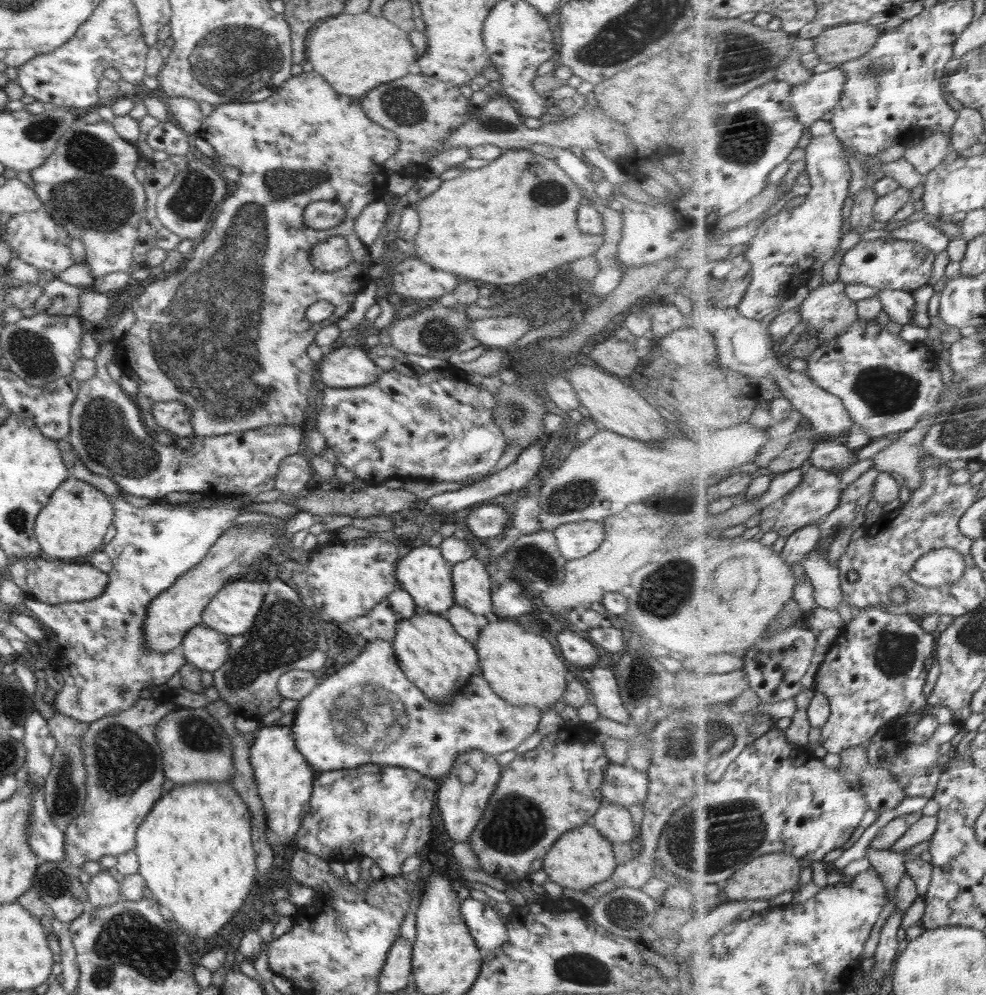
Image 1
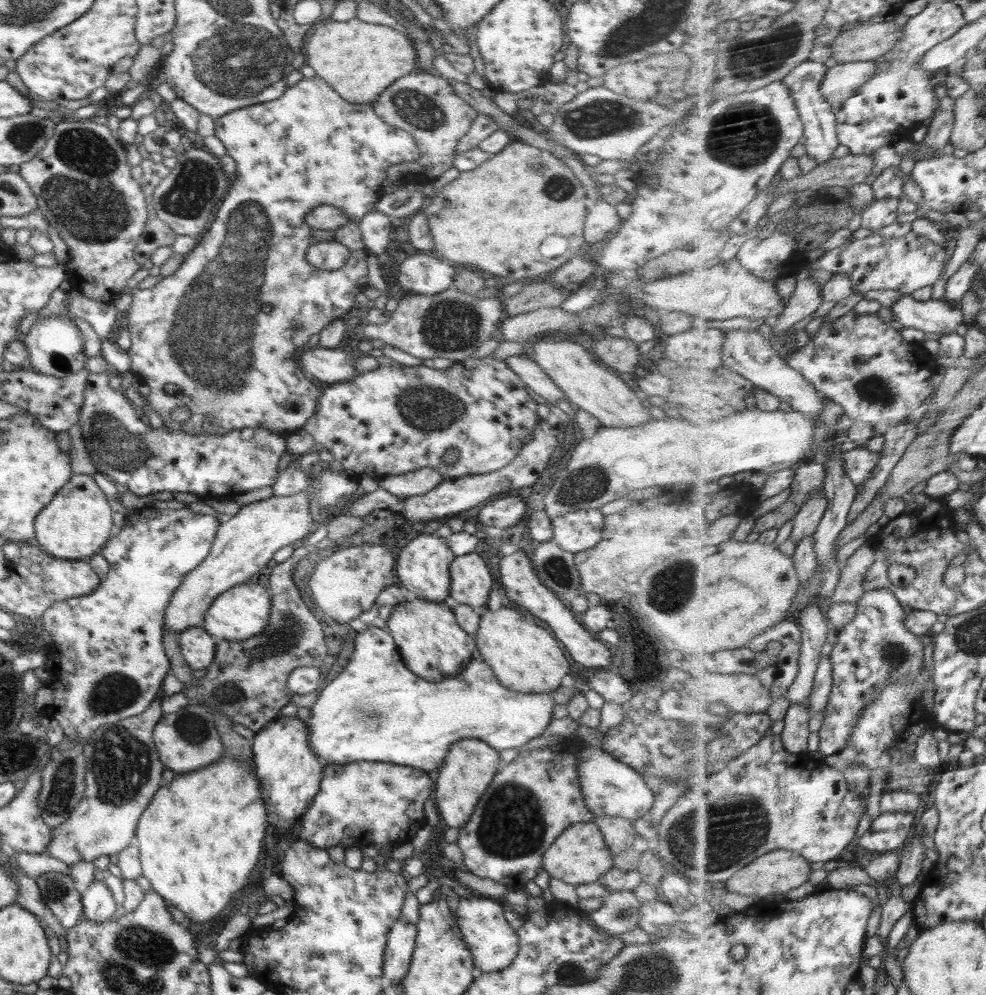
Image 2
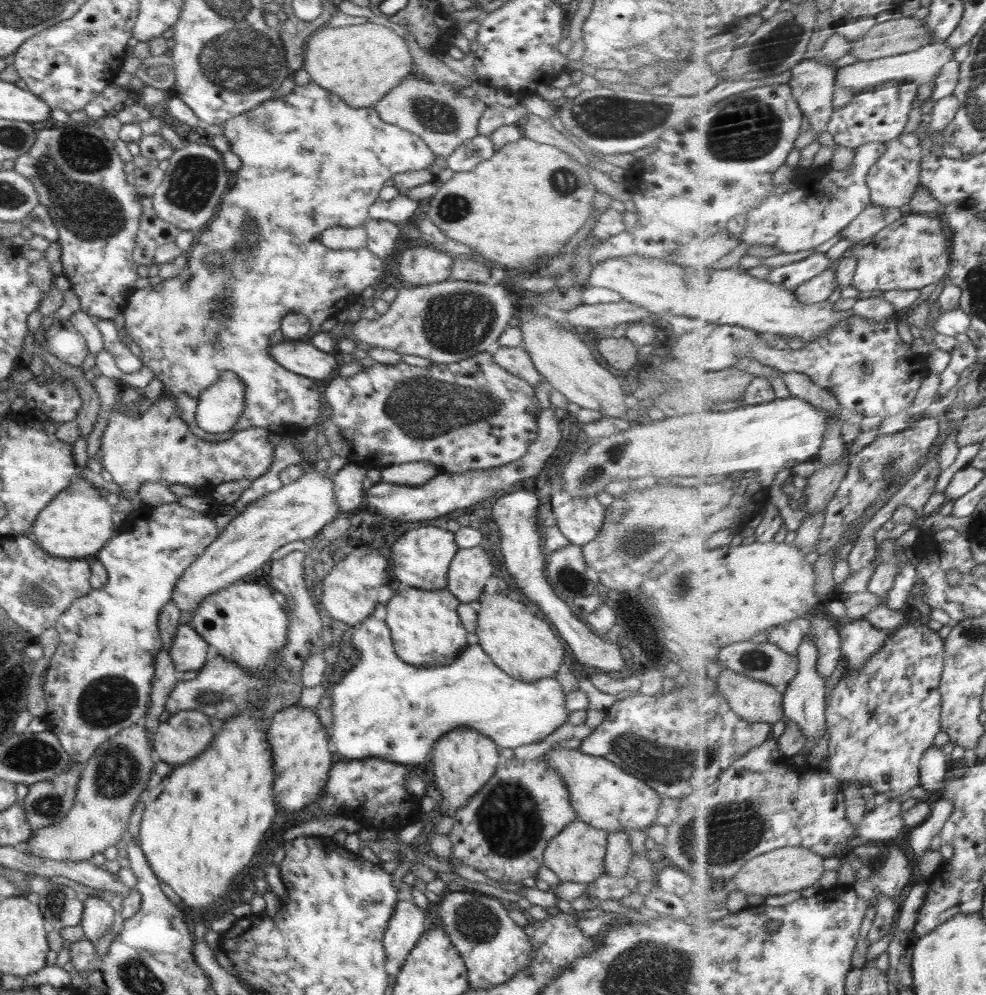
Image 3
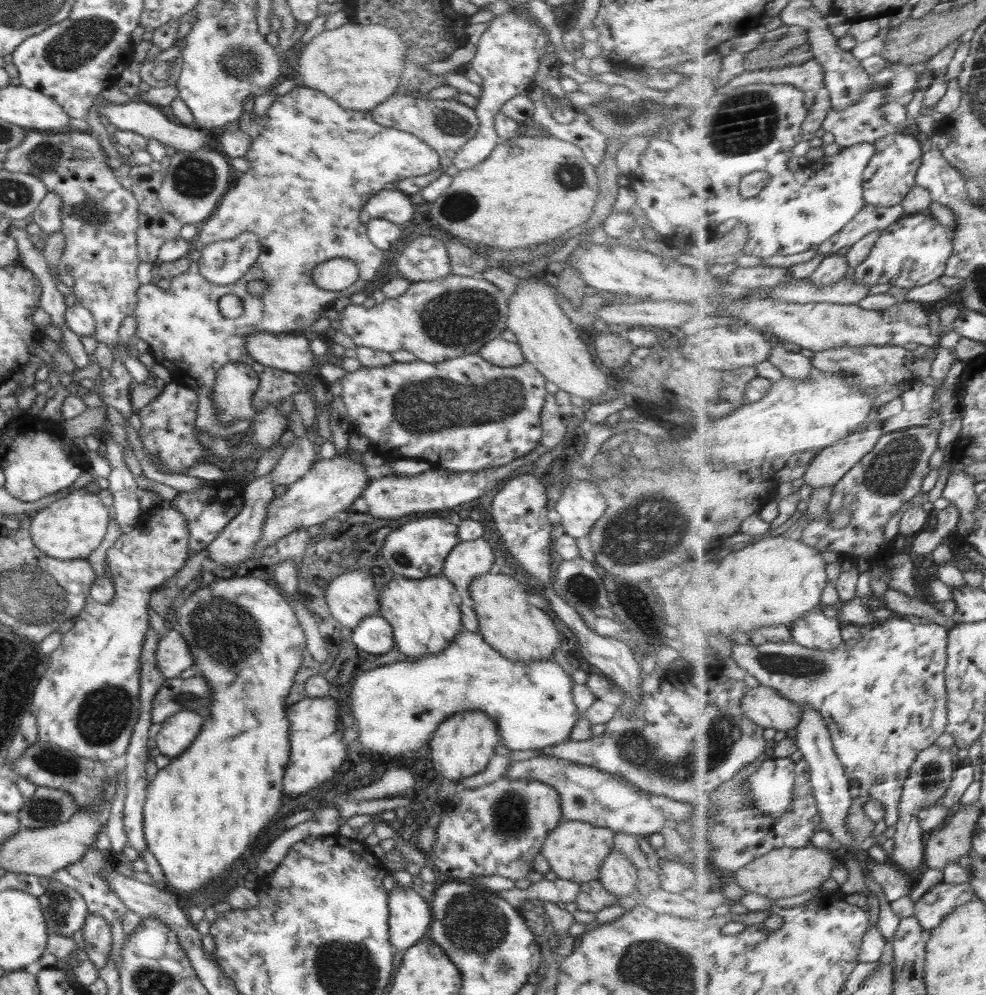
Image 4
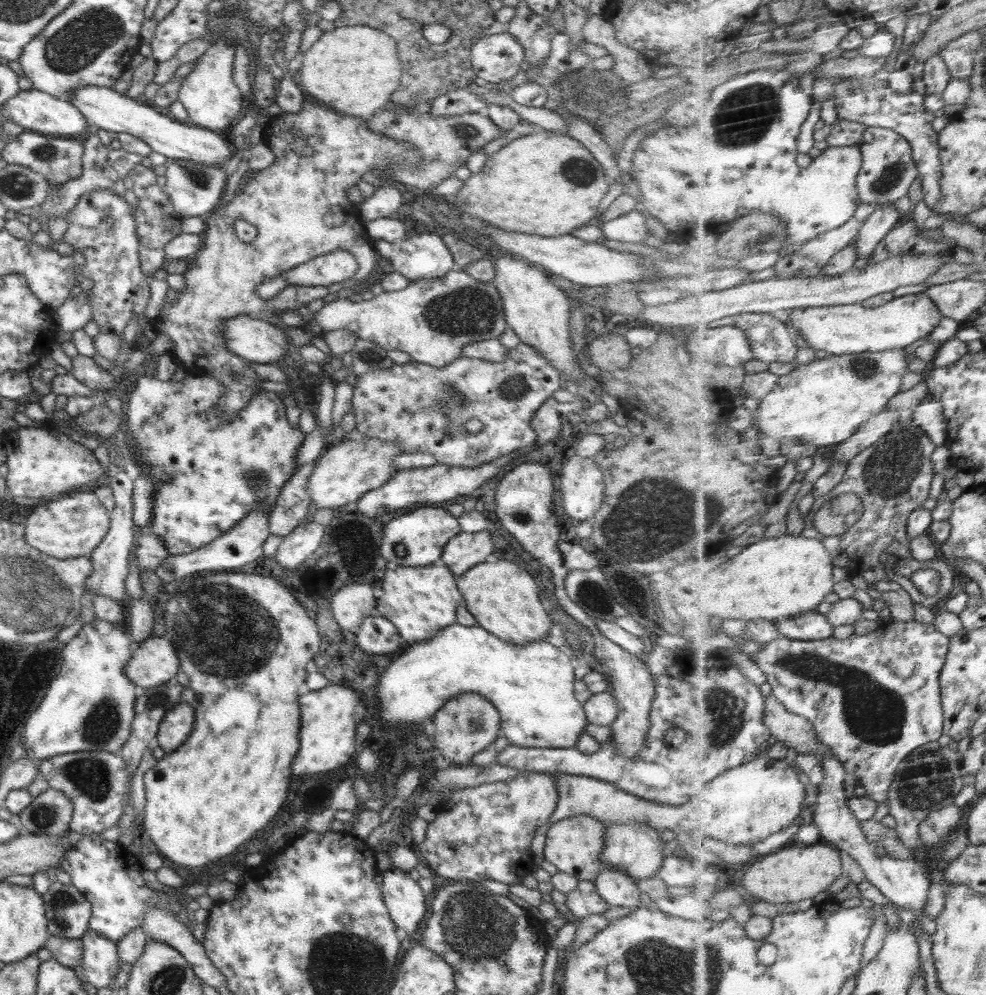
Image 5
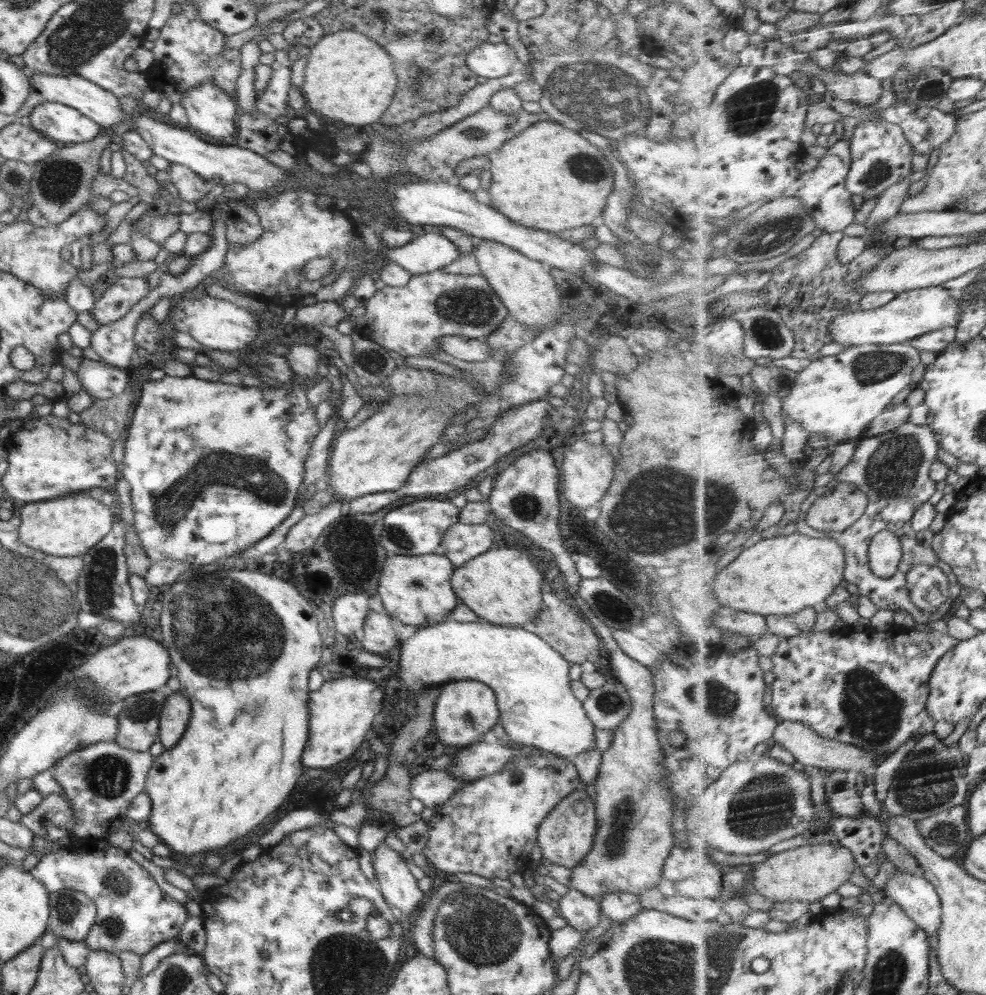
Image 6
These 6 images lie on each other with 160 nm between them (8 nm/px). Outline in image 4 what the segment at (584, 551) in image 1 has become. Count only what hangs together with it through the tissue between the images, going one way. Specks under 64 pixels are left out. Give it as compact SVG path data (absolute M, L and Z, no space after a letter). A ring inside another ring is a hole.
M574 479L564 488L555 509L564 532L579 539L590 534L606 507L604 496L591 480Z

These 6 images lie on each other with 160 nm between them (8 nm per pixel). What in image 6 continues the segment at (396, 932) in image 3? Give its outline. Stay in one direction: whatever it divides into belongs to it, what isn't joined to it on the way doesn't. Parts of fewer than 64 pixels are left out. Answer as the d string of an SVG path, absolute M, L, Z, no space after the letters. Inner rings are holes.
M385 842L373 850L371 858L376 871L375 884L386 902L396 913L411 916L427 894L420 891L416 878L407 866L408 862Z

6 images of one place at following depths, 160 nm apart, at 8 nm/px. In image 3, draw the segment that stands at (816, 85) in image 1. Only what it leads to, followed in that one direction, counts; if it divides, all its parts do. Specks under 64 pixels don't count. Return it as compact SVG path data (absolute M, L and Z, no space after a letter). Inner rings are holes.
M948 42L935 43L915 52L898 54L877 60L857 61L839 71L837 88L852 88L855 94L863 92L877 84L892 82L893 80L910 79L920 84L934 82L942 72L944 66L956 59L956 49L952 49Z

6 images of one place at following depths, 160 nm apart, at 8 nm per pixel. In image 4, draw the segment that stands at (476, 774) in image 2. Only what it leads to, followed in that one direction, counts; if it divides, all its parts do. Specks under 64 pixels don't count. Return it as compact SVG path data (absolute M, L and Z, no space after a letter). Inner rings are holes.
M464 711L445 718L432 733L428 742L432 752L434 770L442 774L445 781L455 784L460 779L477 775L489 763L492 755L499 751L497 724L482 711Z

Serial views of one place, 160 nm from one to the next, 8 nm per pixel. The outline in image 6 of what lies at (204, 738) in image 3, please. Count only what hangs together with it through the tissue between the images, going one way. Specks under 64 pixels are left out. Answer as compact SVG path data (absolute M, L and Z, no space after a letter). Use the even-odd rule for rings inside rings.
M169 692L159 714L159 740L166 749L172 748L184 734L192 709L181 692Z

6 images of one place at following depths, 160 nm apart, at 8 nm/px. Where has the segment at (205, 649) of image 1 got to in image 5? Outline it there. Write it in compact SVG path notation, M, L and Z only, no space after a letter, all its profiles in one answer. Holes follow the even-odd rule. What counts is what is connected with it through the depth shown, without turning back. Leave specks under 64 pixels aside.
M163 636L150 637L143 643L133 642L133 653L126 664L125 675L142 688L154 688L171 680L180 672L174 645Z

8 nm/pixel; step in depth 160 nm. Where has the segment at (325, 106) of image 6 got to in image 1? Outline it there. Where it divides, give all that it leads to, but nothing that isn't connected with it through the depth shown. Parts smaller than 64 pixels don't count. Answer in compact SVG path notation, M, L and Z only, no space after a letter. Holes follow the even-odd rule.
M369 12L358 13L356 15L340 13L338 16L328 17L314 25L306 43L306 60L312 63L314 71L334 88L338 94L352 96L360 99L365 94L384 84L403 76L410 72L410 64L418 59L418 52L408 40L407 32L400 30L398 26L392 24L382 16L372 16Z

